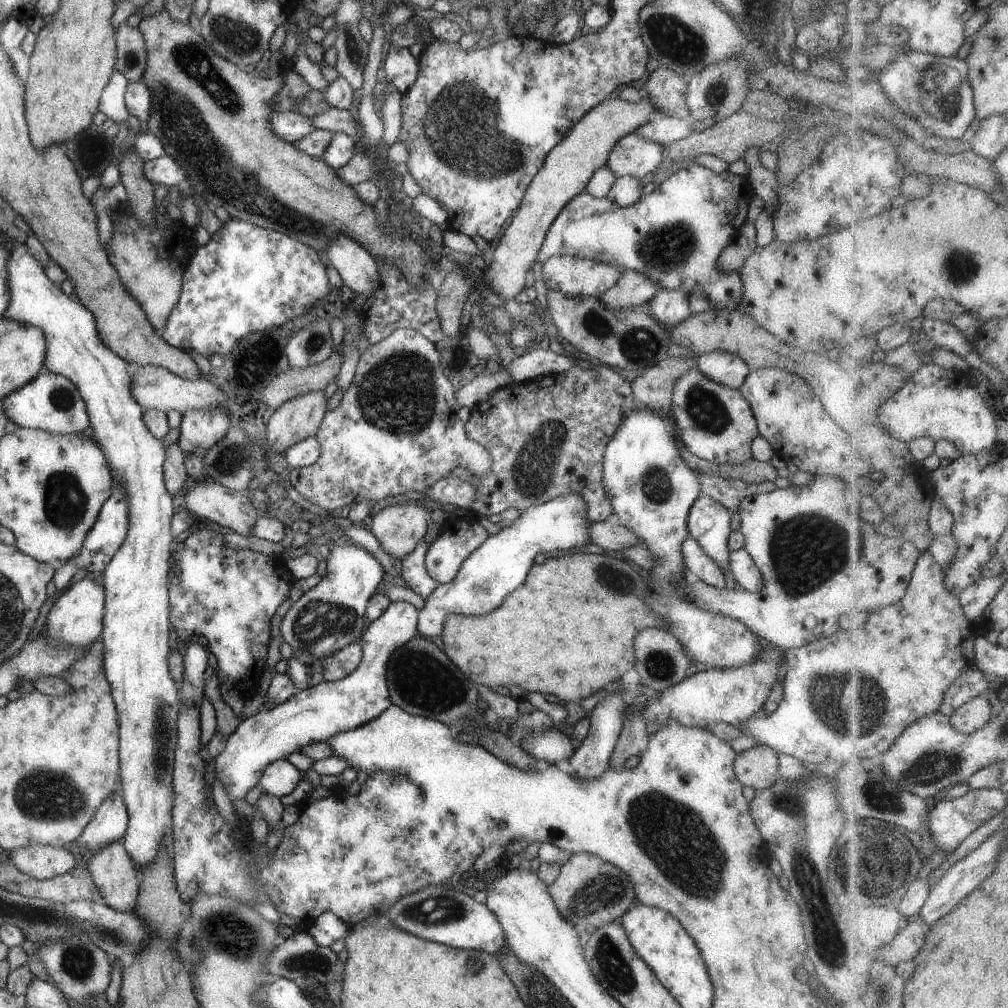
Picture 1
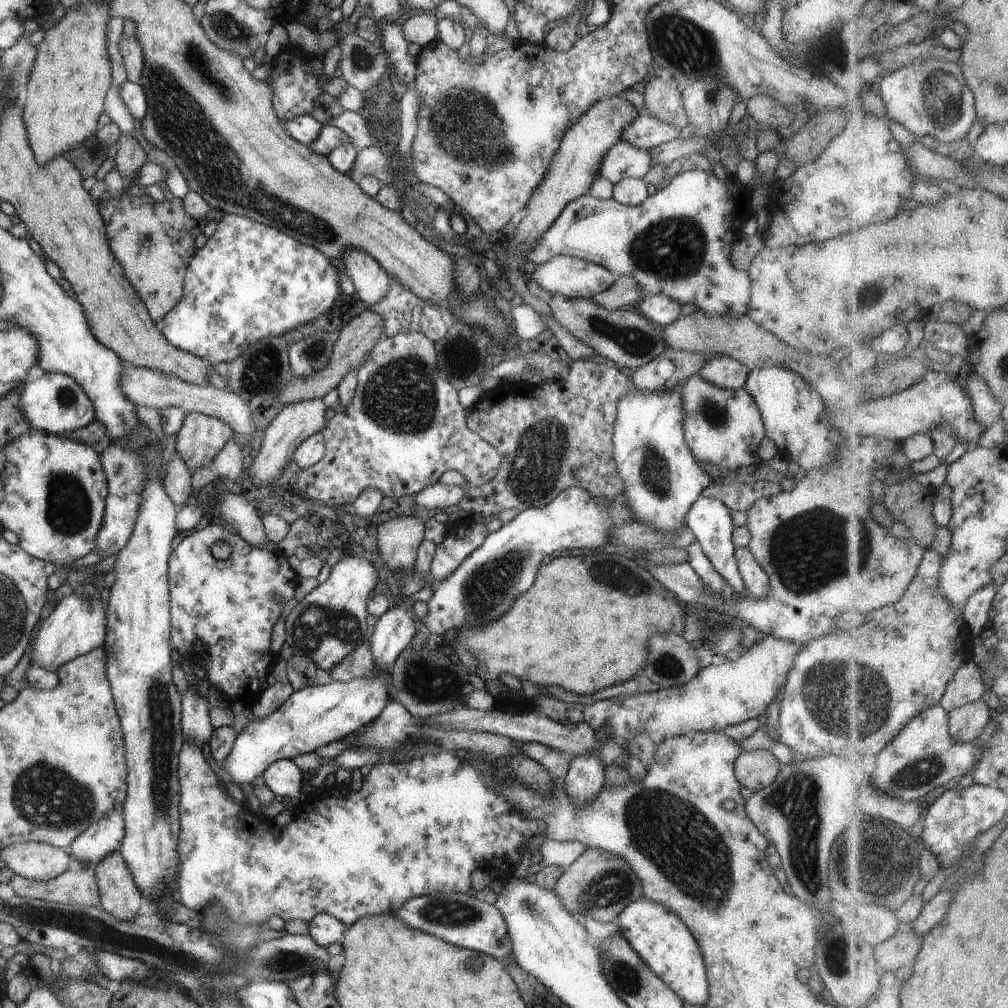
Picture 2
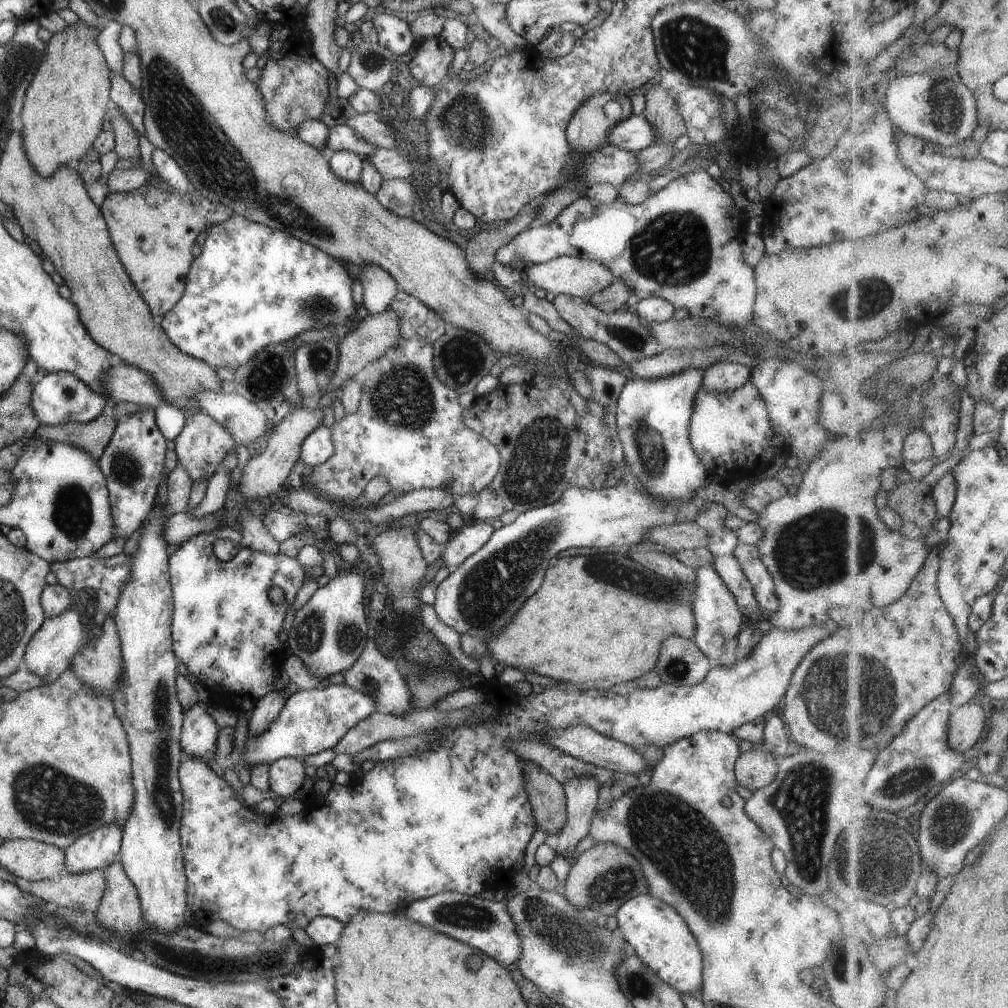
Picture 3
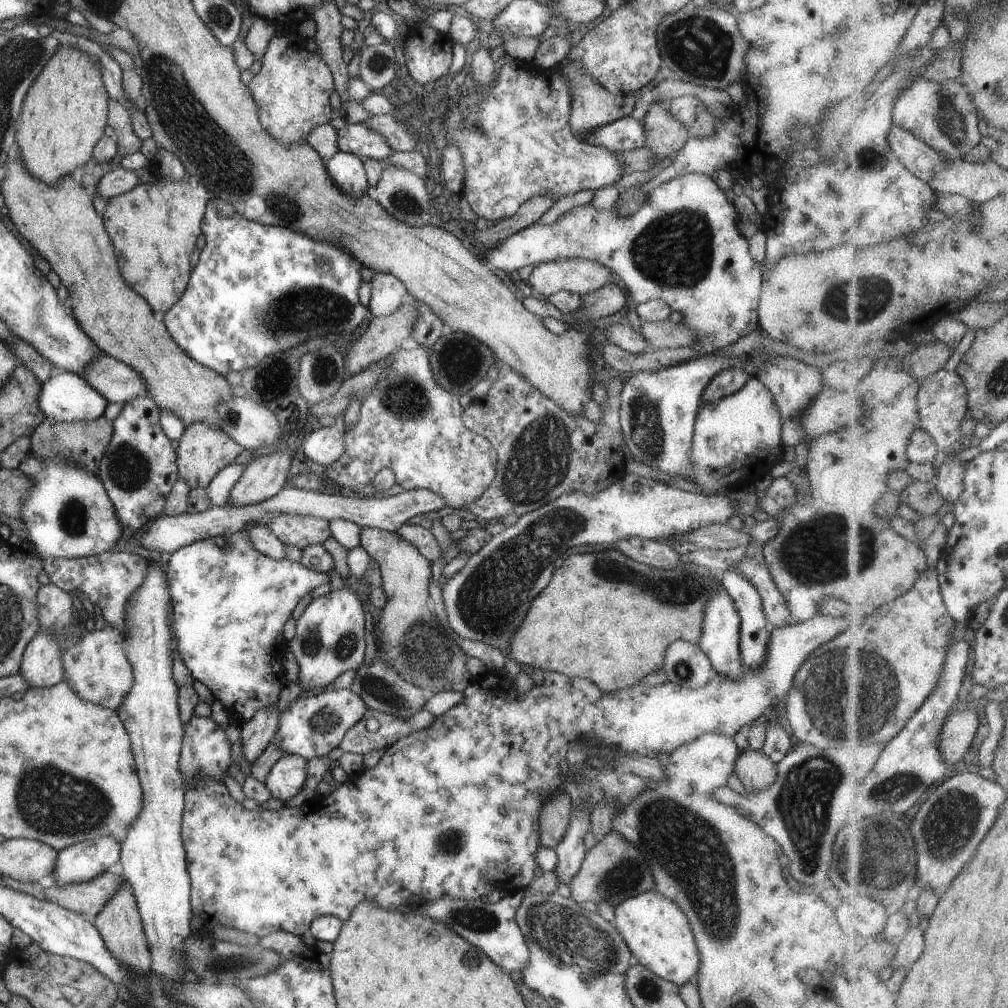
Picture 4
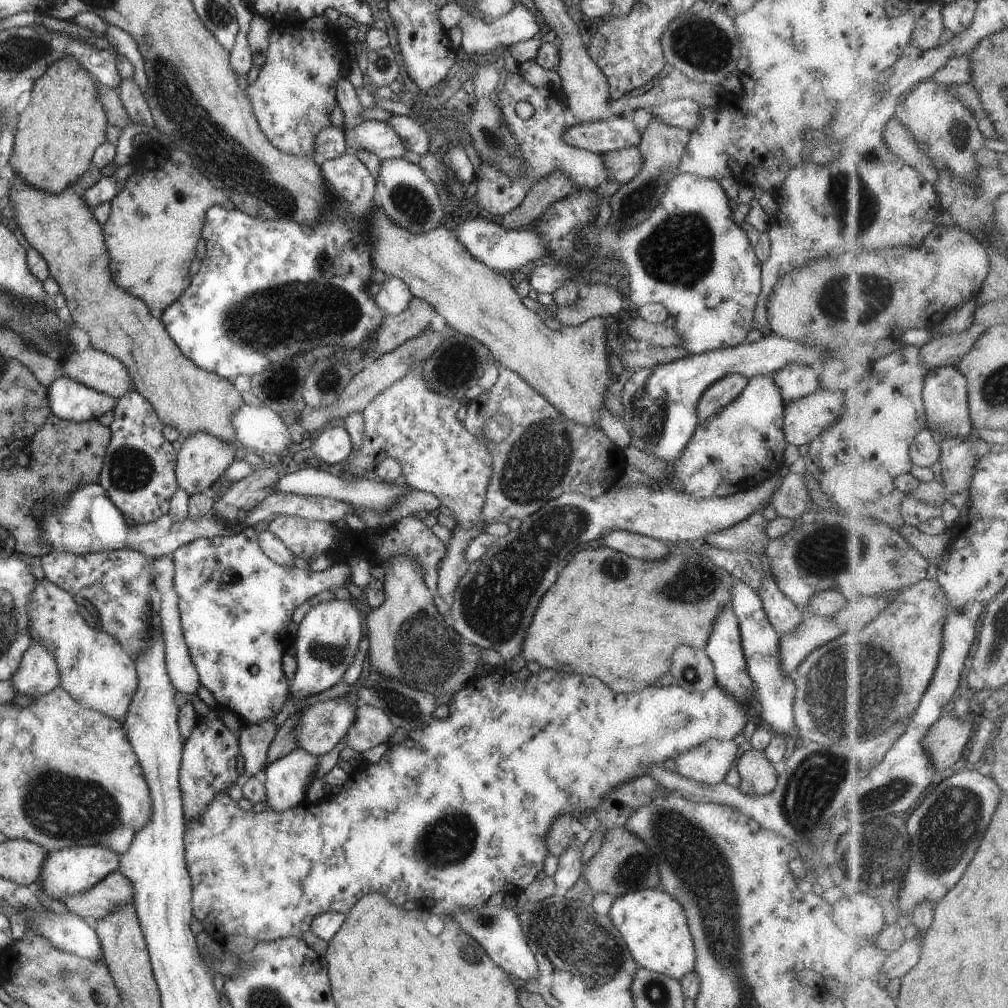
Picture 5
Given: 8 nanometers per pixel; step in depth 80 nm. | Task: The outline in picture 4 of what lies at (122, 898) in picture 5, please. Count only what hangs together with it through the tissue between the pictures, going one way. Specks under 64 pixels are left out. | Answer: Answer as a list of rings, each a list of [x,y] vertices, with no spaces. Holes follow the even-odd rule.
[[[106,871],[79,884],[57,886],[54,883],[42,882],[44,900],[76,914],[91,914],[95,917],[103,904],[111,898],[111,894],[119,890],[121,880],[120,873]]]

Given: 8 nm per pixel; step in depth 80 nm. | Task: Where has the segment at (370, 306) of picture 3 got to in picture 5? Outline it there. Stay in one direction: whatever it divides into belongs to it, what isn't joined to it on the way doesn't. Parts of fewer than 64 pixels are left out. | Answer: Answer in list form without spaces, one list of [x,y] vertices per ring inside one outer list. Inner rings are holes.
[[[388,277],[381,282],[380,288],[373,296],[375,308],[379,308],[379,312],[385,315],[397,315],[411,300],[407,286],[396,277]]]

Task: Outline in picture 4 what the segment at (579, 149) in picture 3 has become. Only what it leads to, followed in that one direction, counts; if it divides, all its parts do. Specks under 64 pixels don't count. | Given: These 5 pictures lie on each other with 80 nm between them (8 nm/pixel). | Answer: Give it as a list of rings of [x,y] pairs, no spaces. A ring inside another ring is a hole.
[[[563,60],[559,67],[561,72],[563,72],[563,78],[567,80],[567,84],[571,88],[569,90],[571,92],[571,112],[568,124],[571,134],[577,140],[583,138],[585,134],[593,132],[599,126],[604,126],[609,124],[609,122],[631,115],[632,109],[635,106],[635,96],[631,96],[631,94],[613,95],[607,92],[607,90],[603,90],[601,84],[597,84],[591,76],[587,76],[583,72],[583,66],[577,60]]]

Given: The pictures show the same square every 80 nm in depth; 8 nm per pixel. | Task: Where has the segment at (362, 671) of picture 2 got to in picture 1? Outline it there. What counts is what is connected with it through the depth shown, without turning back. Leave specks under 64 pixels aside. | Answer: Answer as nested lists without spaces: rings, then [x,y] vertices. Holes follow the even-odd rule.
[[[359,642],[345,645],[340,651],[319,659],[325,681],[336,681],[347,676],[357,668],[362,657],[362,648]]]

